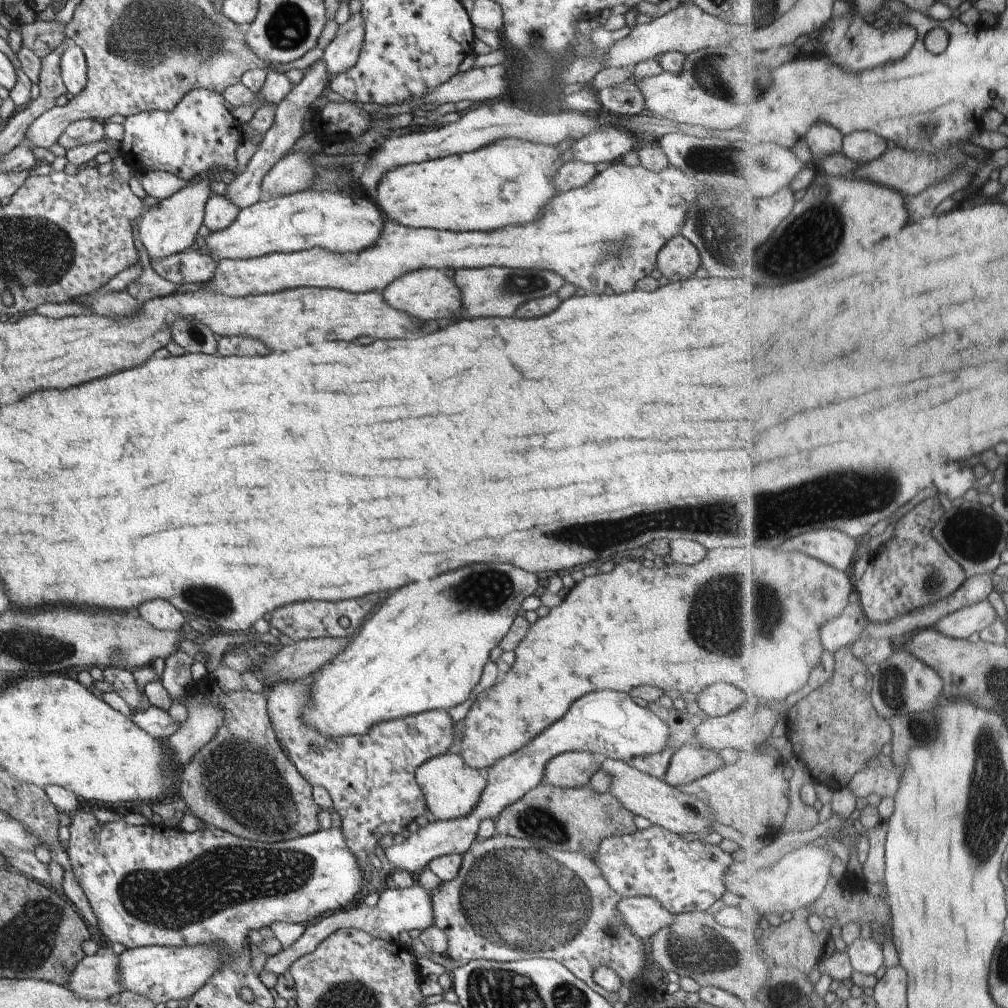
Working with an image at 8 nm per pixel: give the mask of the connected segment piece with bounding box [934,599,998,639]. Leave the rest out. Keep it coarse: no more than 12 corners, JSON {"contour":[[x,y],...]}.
{"contour":[[989,599],[962,607],[934,628],[967,639],[998,620]]}

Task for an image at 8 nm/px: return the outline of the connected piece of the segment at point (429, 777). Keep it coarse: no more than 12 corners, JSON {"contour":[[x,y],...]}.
{"contour":[[442,753],[415,772],[438,820],[473,811],[487,785],[461,754]]}

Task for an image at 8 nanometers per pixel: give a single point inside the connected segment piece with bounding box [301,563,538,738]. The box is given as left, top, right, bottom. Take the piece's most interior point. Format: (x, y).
(425, 648)

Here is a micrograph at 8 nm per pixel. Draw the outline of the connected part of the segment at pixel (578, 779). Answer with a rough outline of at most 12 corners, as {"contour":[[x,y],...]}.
{"contour":[[559,754],[545,764],[541,782],[561,789],[584,787],[599,757]]}

